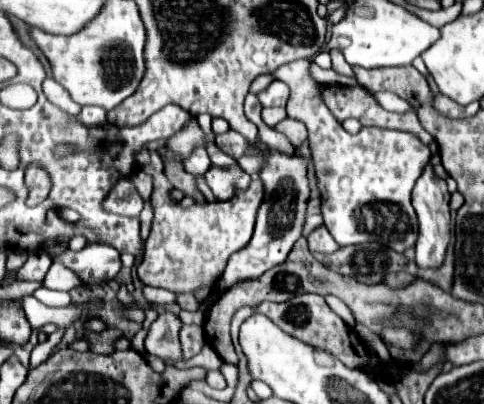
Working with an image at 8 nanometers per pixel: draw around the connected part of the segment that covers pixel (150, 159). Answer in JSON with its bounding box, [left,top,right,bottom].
[136,149,264,293]

